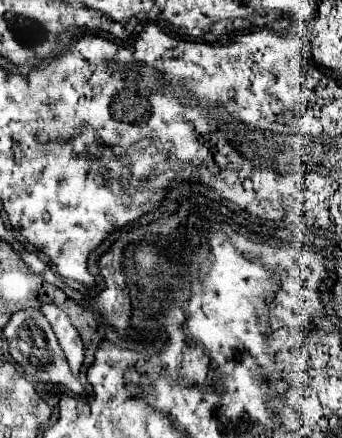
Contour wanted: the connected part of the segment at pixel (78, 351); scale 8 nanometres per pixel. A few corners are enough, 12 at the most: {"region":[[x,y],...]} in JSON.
{"region":[[41,305],[73,375],[85,351],[77,329],[55,305]]}

